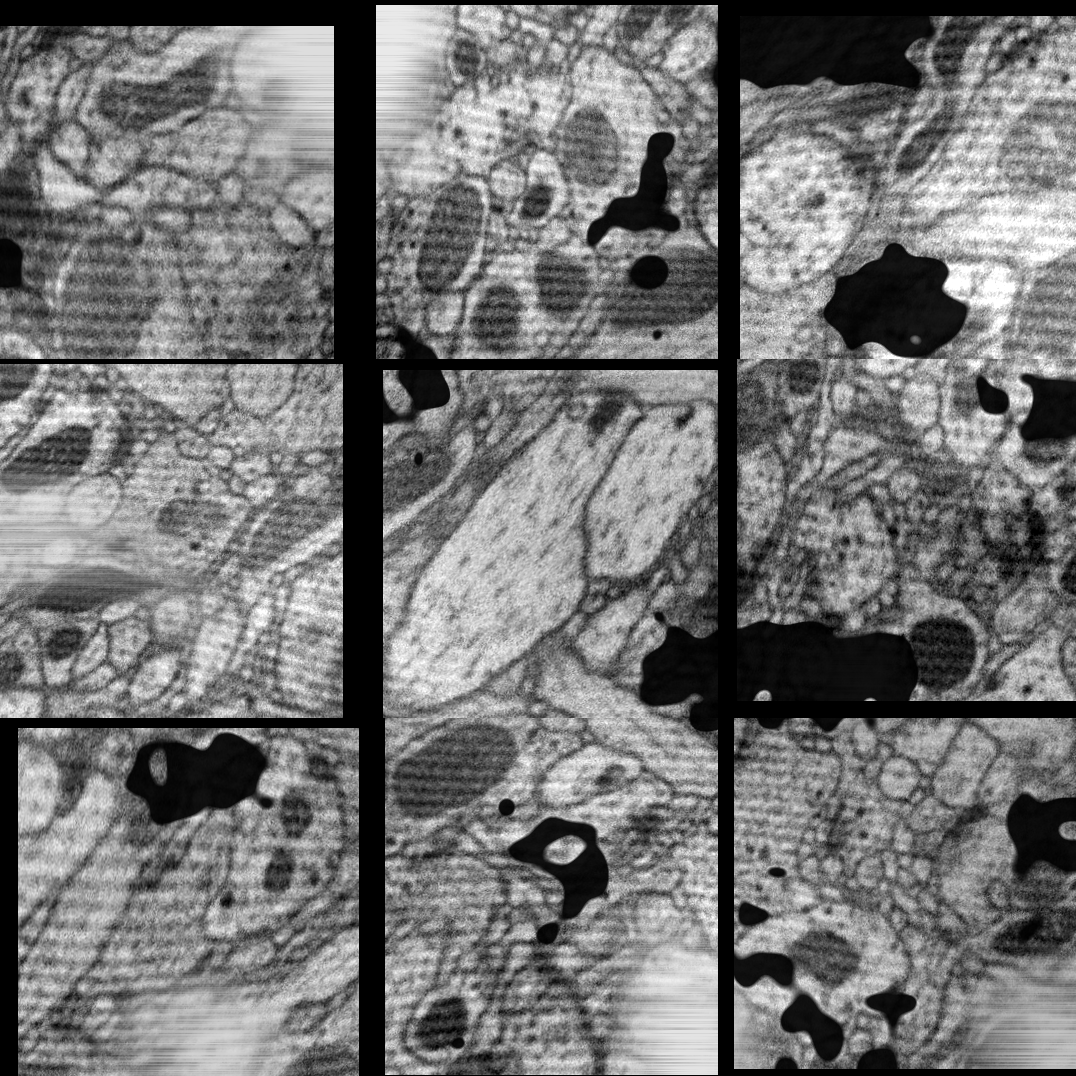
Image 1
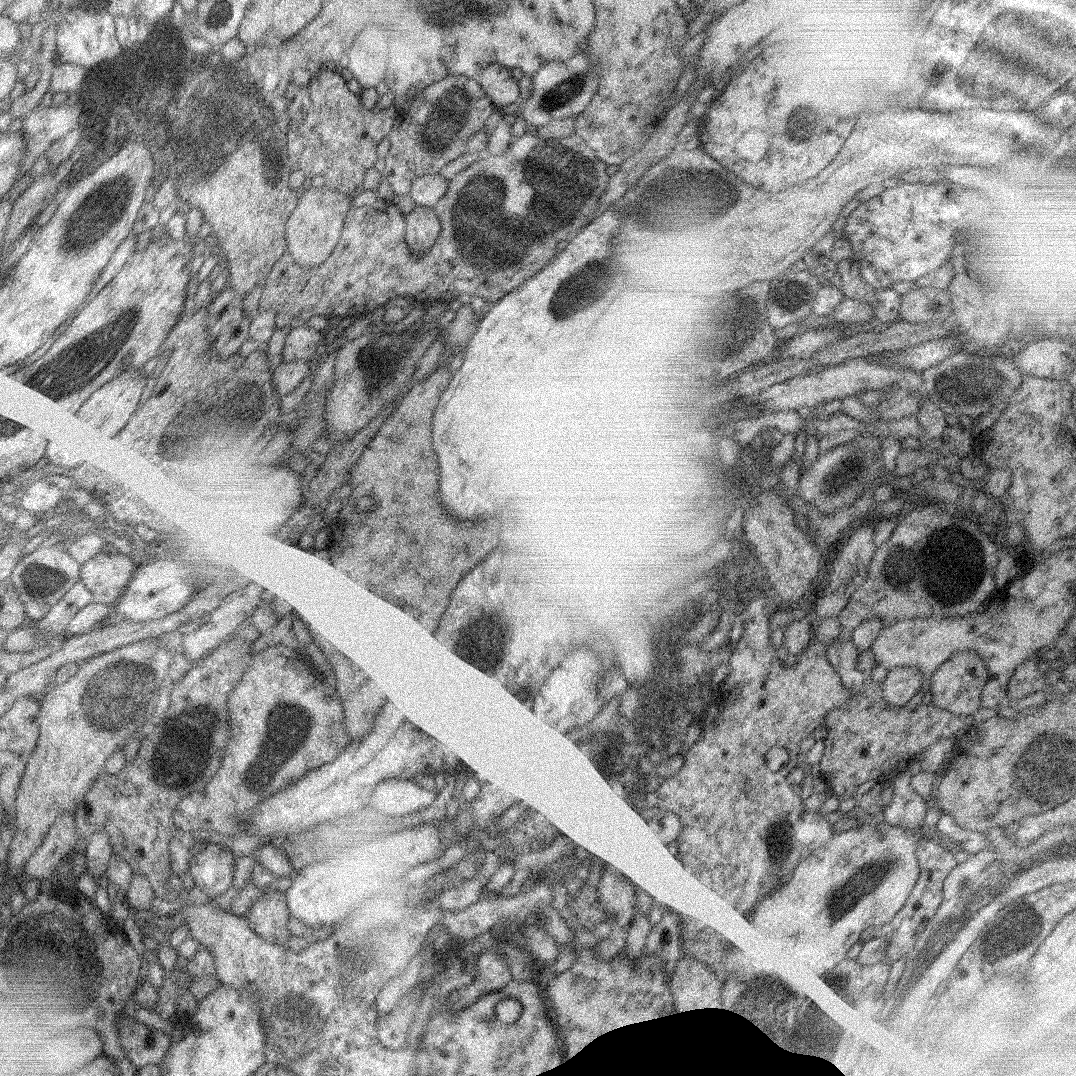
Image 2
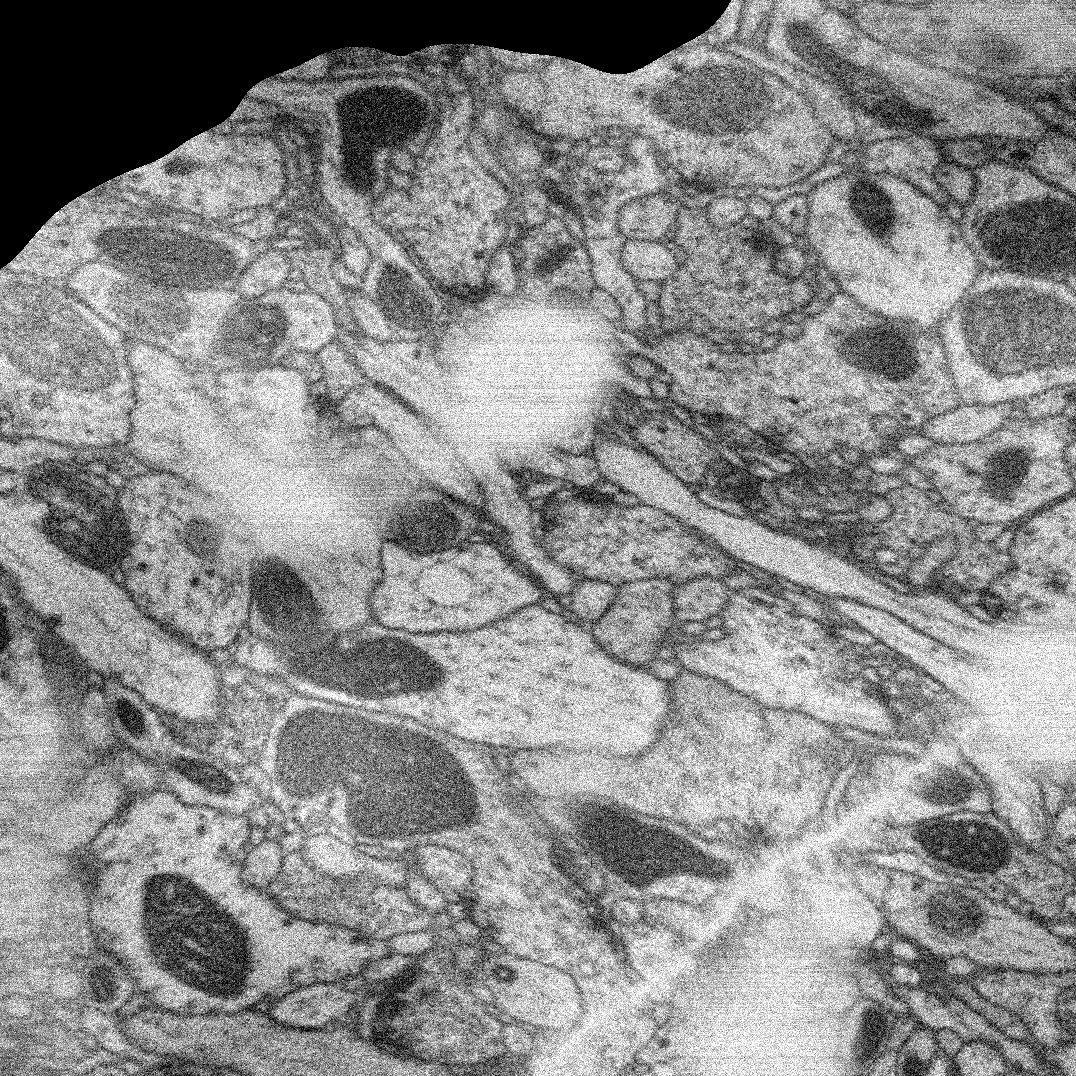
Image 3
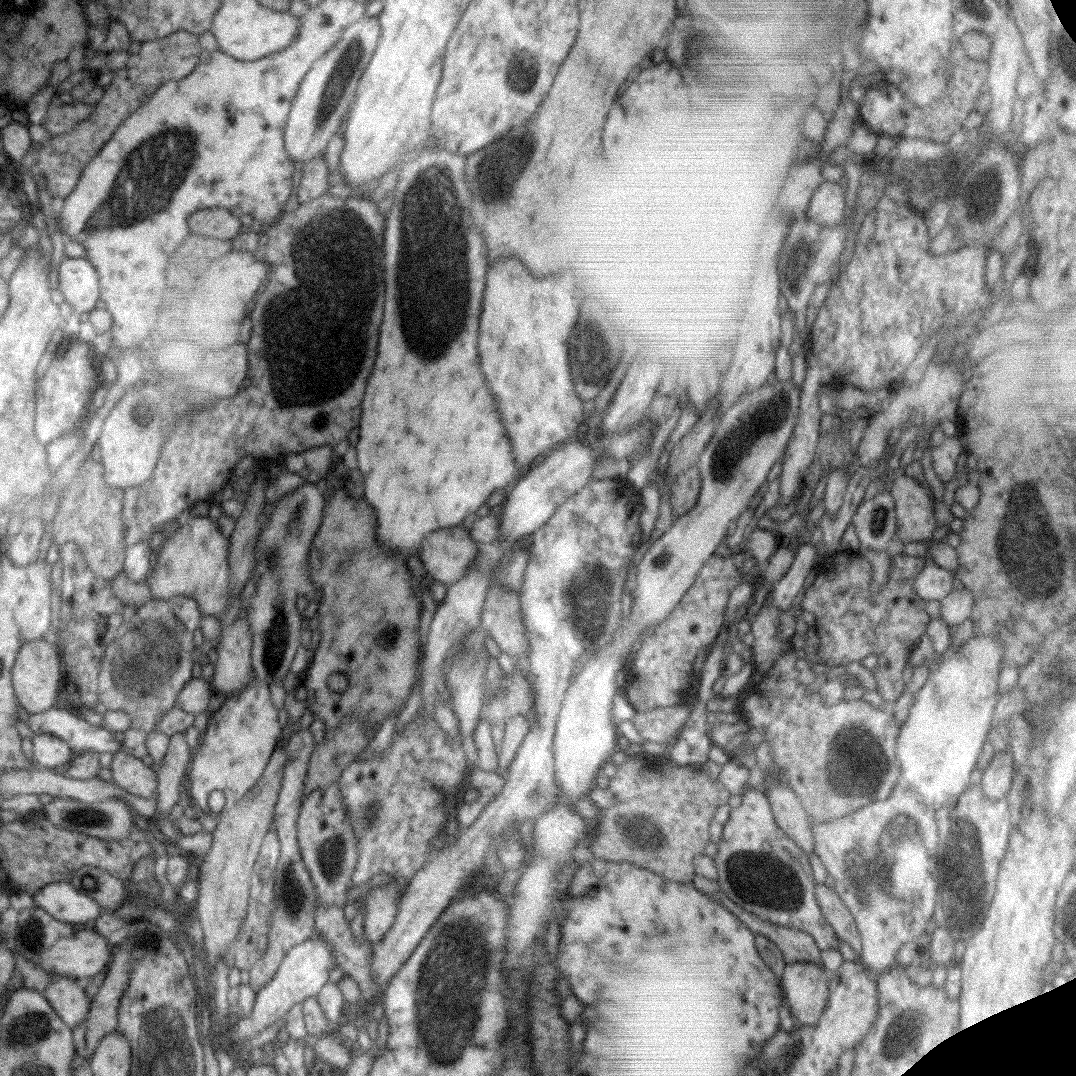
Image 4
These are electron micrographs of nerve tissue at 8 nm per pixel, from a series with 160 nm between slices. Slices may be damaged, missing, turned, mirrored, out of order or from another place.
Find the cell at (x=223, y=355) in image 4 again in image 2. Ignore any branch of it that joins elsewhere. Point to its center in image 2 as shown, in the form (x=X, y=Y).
(x=423, y=225)

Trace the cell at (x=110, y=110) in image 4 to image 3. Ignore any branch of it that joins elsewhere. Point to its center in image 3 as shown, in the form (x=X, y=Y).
(x=69, y=917)

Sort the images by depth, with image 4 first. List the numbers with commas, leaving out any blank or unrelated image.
4, 3, 2, 1

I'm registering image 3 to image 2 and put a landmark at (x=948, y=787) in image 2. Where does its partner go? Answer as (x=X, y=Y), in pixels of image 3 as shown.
(x=772, y=184)

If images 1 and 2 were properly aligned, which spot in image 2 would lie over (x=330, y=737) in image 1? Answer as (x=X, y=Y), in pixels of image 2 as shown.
(x=330, y=651)

